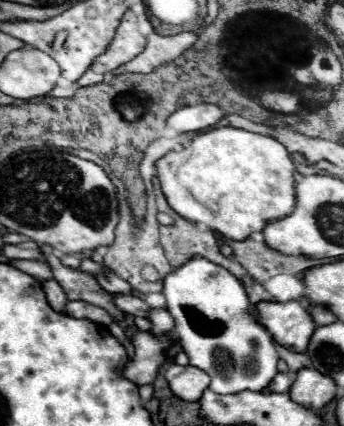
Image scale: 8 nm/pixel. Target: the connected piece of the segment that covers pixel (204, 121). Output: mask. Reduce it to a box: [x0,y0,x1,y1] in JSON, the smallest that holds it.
[168,103,224,133]

